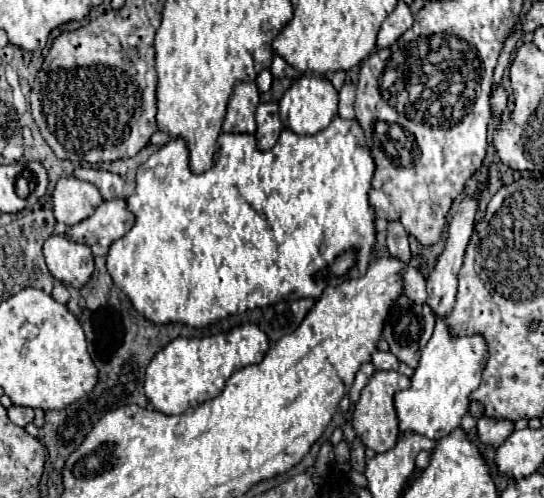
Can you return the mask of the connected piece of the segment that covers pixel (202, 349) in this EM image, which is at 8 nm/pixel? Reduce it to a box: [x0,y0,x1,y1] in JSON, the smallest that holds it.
[145,324,269,414]

